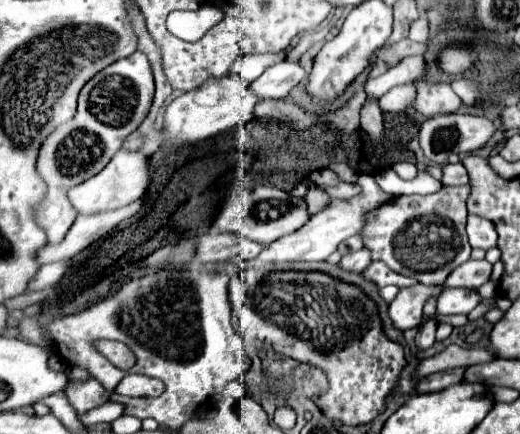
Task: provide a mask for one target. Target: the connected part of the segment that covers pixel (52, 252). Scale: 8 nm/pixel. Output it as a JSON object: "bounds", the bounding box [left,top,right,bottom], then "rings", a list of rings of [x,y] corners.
{"bounds":[37,196,145,264],"rings":[[[145,196],[135,200],[135,204],[117,208],[117,210],[107,210],[107,212],[99,212],[99,214],[79,214],[75,224],[71,226],[71,230],[67,232],[63,244],[47,244],[47,248],[43,248],[37,256],[39,264],[49,264],[49,262],[57,262],[57,260],[65,260],[65,258],[73,258],[77,252],[85,250],[89,244],[93,244],[95,240],[99,240],[101,236],[105,236],[111,228],[115,228],[119,222],[131,218],[133,214],[137,214],[143,204],[145,204]]]}

